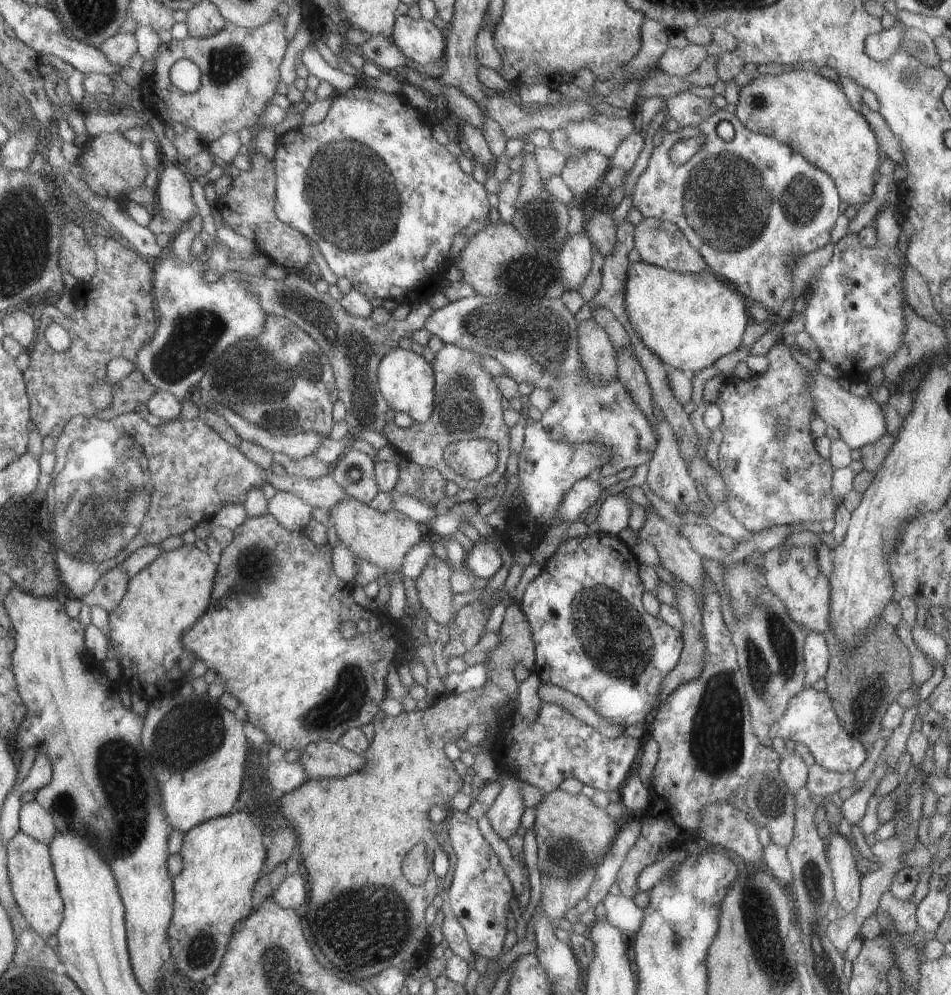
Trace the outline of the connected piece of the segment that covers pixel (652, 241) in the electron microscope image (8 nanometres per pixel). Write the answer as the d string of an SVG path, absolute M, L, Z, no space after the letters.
M642 218L639 224L634 226L634 248L641 260L647 264L669 269L676 273L701 274L707 270L703 258L672 222L656 218Z

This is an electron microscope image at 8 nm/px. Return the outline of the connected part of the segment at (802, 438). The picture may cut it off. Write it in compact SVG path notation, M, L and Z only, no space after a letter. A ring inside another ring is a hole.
M777 341L765 354L768 367L765 374L754 375L755 387L743 384L747 392L735 388L735 378L727 377L725 388L715 398L721 414L719 425L722 440L718 446L718 470L727 486L727 500L724 506L739 524L746 530L757 532L772 526L790 524L808 525L819 522L822 532L826 534L833 528L833 513L837 508L831 490L831 478L834 469L830 460L821 457L813 447L814 438L809 430L813 417L813 400L807 386L807 369L795 362L788 349L790 343ZM775 426L785 426L785 434L777 434Z

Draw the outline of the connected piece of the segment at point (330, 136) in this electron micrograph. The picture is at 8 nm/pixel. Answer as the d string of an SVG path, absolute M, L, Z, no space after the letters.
M357 84L349 90L335 92L328 108L327 114L317 124L302 124L277 137L275 141L275 158L273 163L276 180L273 208L275 216L298 230L317 244L327 267L337 278L347 278L353 290L359 290L365 300L373 298L390 298L398 304L410 305L414 302L427 301L437 292L440 283L444 280L449 267L449 246L453 238L467 228L475 220L487 220L489 203L487 203L487 191L481 183L477 183L471 173L463 173L457 165L457 160L445 149L445 146L437 143L431 135L432 122L427 113L413 107L402 94L385 93L375 88L365 88Z

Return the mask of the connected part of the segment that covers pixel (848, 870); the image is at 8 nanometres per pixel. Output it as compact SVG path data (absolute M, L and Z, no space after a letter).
M841 833L831 834L826 840L826 856L832 872L834 900L843 912L849 913L859 904L861 874Z

